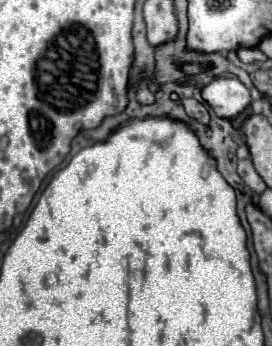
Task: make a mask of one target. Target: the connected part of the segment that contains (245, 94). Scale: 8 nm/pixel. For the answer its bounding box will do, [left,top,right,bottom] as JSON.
[202,77,250,119]

